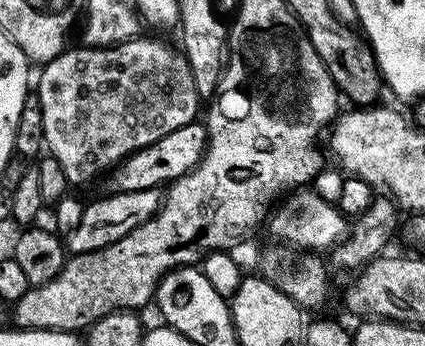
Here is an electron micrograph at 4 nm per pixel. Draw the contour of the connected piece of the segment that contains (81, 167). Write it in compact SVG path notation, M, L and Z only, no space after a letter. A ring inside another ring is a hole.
M136 37L129 39L127 41L124 41L122 43L118 43L116 45L112 45L110 47L94 47L94 46L88 46L88 45L80 45L81 47L77 49L73 49L74 47L66 49L64 52L62 52L59 56L57 56L55 59L51 59L50 61L44 62L43 69L45 69L45 74L41 77L41 82L36 82L35 85L35 96L39 99L39 103L41 104L41 110L43 111L43 123L41 124L41 137L43 138L43 142L45 141L45 145L47 148L48 156L54 157L59 161L59 166L63 169L64 175L66 175L66 179L68 181L68 184L70 186L75 187L75 185L85 185L88 183L89 180L92 179L93 176L96 175L96 173L104 174L106 171L113 168L113 166L118 165L122 161L123 158L129 157L131 154L133 154L135 151L139 151L143 147L147 147L151 143L155 143L155 139L163 139L163 135L171 135L171 131L179 131L179 127L183 127L184 125L192 125L194 122L198 120L197 117L197 104L199 104L199 98L197 95L196 87L195 87L195 79L192 78L192 71L189 69L188 65L188 59L184 57L183 53L180 50L175 50L165 44L161 43L155 39L143 39L144 37ZM157 69L165 69L166 77L160 77L159 74L157 74ZM177 69L182 69L181 77L176 77ZM173 105L177 105L177 121L173 121Z

